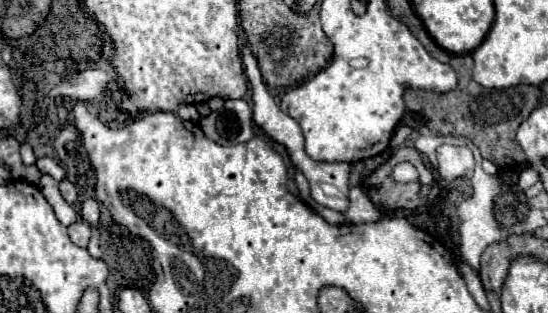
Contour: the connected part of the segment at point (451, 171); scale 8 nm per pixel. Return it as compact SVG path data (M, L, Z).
M441 145L437 149L437 163L441 179L445 181L453 181L457 177L471 177L475 168L471 149L459 145Z

